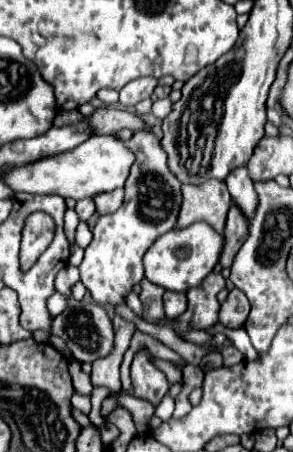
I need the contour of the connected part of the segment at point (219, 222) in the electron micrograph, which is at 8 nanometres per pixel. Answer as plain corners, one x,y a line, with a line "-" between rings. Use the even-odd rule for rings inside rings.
214,181
200,185
182,185
182,209
176,227
188,227
196,221
204,221
218,233
224,231
226,213
230,209
230,193
226,183

